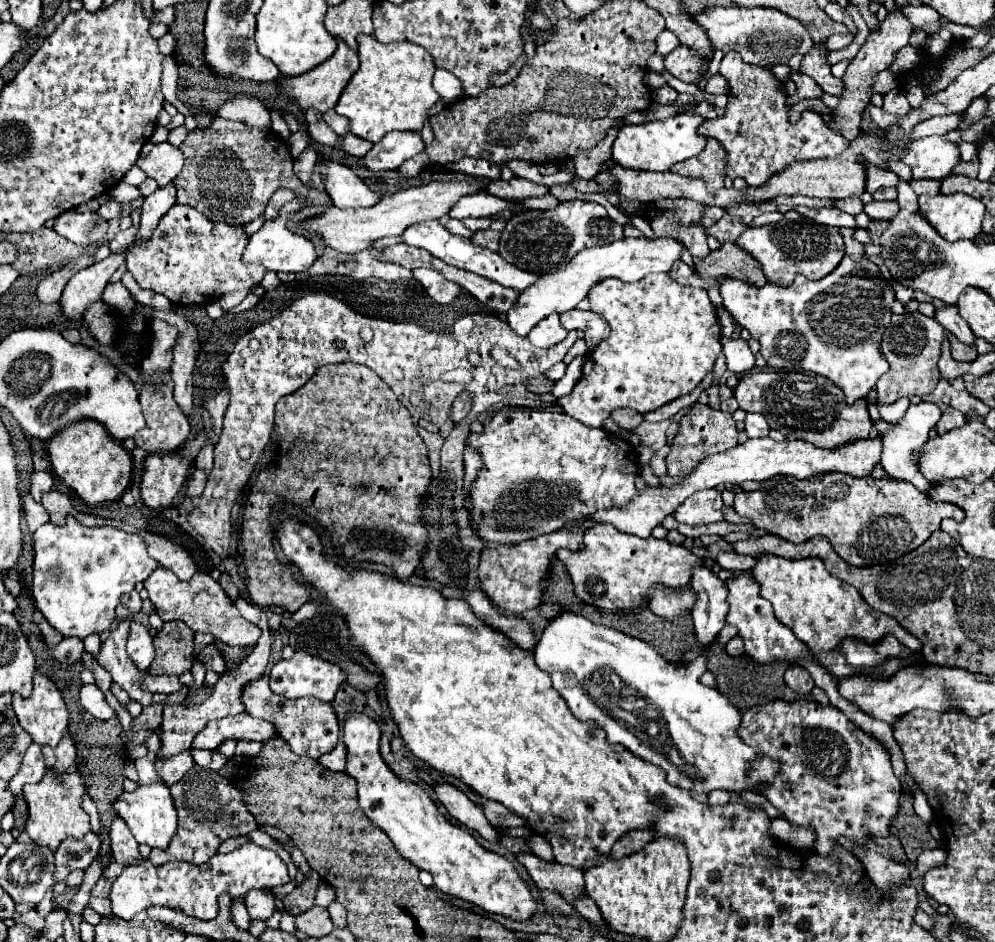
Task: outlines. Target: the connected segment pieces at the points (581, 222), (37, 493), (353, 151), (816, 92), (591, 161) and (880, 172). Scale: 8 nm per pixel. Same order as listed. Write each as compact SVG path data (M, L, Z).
M566 201L550 211L526 211L512 215L500 237L498 253L512 265L524 271L544 275L564 267L584 247L608 245L622 235L622 225L614 223L600 203L592 201Z
M34 471L34 473L32 473L30 495L34 497L36 503L40 503L44 491L48 491L48 489L52 489L52 487L54 487L54 479L52 479L50 473L46 473L46 471Z
M348 133L348 135L342 137L342 149L344 149L346 153L350 153L350 155L364 157L364 155L370 151L370 147L374 147L374 143L364 141L364 139L360 139L360 137L352 135L352 133Z
M792 73L790 79L792 79L792 81L796 83L796 87L798 87L796 95L788 97L788 103L790 103L790 105L802 101L802 99L822 99L822 97L824 97L822 87L820 87L814 79L810 79L808 75Z
M618 119L616 125L612 125L608 135L596 145L596 149L572 159L572 163L576 167L576 175L580 179L594 179L598 175L598 171L602 169L602 165L612 159L612 143L614 143L614 139L618 135L620 125L624 125L624 119Z
M862 159L862 163L866 165L866 175L868 175L866 191L868 193L874 193L880 187L894 187L896 185L896 181L898 181L896 173L892 173L888 169L882 169L882 167L872 167L872 163L866 163L864 159Z

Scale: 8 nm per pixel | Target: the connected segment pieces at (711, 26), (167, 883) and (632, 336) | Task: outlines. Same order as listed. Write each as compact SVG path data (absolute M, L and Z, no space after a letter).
M712 7L712 9L706 9L704 13L694 15L694 19L706 29L716 49L722 49L724 53L734 49L742 55L746 63L758 63L766 67L784 63L792 67L794 71L798 71L800 61L814 47L814 41L804 29L804 25L798 23L798 19L784 15L782 11L772 11L772 9L762 9L762 7L754 7L754 9Z
M246 843L230 853L216 853L208 863L164 863L152 865L144 861L140 865L126 867L120 877L114 881L110 891L112 911L116 917L132 919L136 913L144 911L150 905L162 905L170 909L182 909L182 913L192 915L202 921L210 921L218 915L218 895L228 891L230 897L240 897L250 889L272 889L278 885L286 885L290 881L286 863L270 849L260 847L256 843Z
M652 273L652 275L646 275L644 279L640 279L640 281L636 281L636 283L624 283L624 281L620 281L620 279L606 279L604 283L596 283L596 287L592 287L592 291L588 291L588 301L590 301L590 311L594 311L596 315L604 317L604 319L610 323L610 329L612 329L612 331L610 331L610 335L608 335L604 341L600 341L592 351L588 351L586 361L584 361L584 367L582 367L582 377L580 377L580 381L576 383L576 387L572 389L570 395L566 395L566 397L560 399L560 405L562 405L564 413L568 413L570 417L582 421L584 425L588 425L588 427L602 427L604 419L610 417L610 413L612 413L614 409L618 409L618 407L630 407L630 409L636 409L636 411L640 411L640 413L654 411L654 409L666 405L668 401L674 401L674 399L686 395L686 393L690 393L690 391L706 377L706 373L710 373L710 371L714 369L714 361L716 361L716 357L718 357L718 353L720 353L720 349L722 349L722 347L720 347L720 337L722 337L722 333L720 333L720 323L718 323L716 307L712 305L710 297L708 297L708 293L706 293L704 289L684 287L684 285L676 283L668 273Z

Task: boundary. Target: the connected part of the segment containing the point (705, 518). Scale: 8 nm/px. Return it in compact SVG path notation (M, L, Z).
M716 489L712 491L700 491L692 497L688 497L676 511L676 519L680 523L688 523L688 525L708 525L714 521L724 521L722 515L722 497Z

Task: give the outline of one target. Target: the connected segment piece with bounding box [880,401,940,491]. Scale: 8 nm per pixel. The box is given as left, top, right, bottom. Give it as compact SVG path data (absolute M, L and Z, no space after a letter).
M922 401L922 403L918 403L918 405L910 405L908 411L906 411L906 415L904 415L904 419L898 421L898 423L894 425L894 429L890 429L890 431L886 431L886 433L882 435L884 449L882 449L882 459L880 459L880 463L882 463L882 467L888 471L888 475L892 475L894 479L908 481L908 483L912 483L914 487L918 487L920 491L926 491L928 487L932 487L930 481L920 475L920 471L918 471L918 467L916 467L916 459L910 457L910 455L916 453L916 451L928 441L928 433L930 433L930 429L938 423L938 419L940 419L940 409L938 409L938 405L928 403L928 401Z

